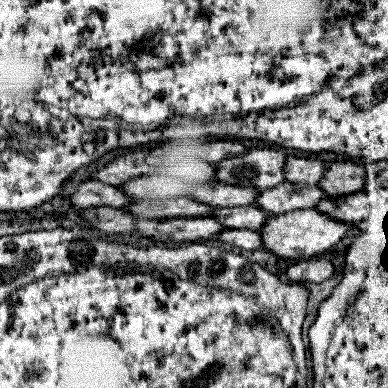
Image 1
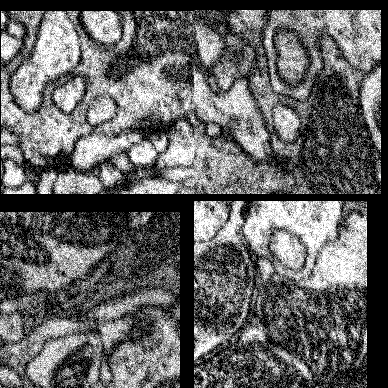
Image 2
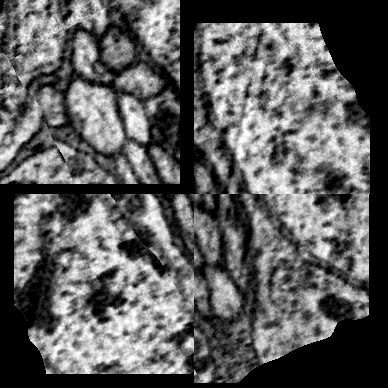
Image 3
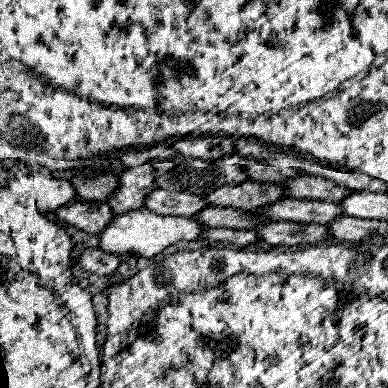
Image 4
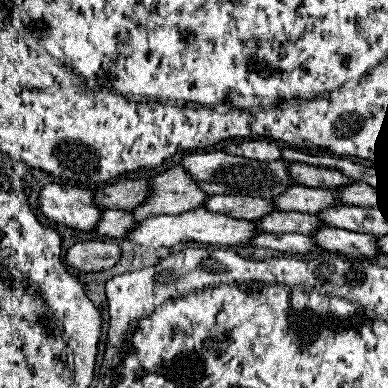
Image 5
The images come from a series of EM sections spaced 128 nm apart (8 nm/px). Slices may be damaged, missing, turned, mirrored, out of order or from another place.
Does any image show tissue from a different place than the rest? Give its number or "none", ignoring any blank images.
2

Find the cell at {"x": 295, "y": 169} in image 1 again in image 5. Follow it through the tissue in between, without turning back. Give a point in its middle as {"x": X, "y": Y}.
{"x": 175, "y": 192}

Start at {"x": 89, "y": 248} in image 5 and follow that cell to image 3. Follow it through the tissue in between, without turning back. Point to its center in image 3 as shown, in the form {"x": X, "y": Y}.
{"x": 52, "y": 106}

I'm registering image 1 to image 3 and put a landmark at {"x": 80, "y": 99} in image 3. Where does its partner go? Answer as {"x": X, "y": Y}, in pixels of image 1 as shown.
{"x": 300, "y": 238}

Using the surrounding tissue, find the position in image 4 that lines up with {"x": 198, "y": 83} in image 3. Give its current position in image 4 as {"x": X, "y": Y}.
{"x": 88, "y": 107}

